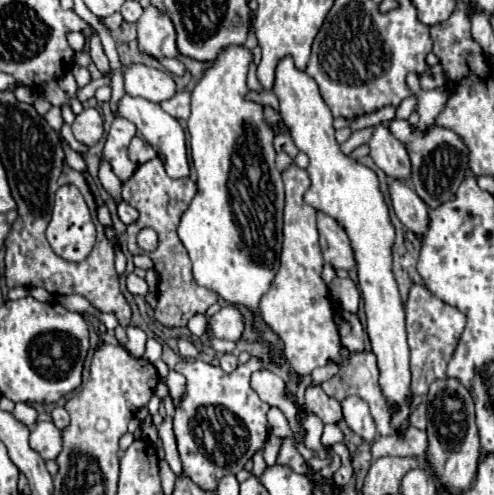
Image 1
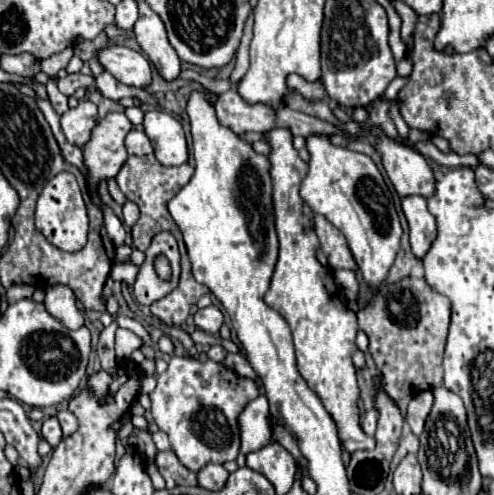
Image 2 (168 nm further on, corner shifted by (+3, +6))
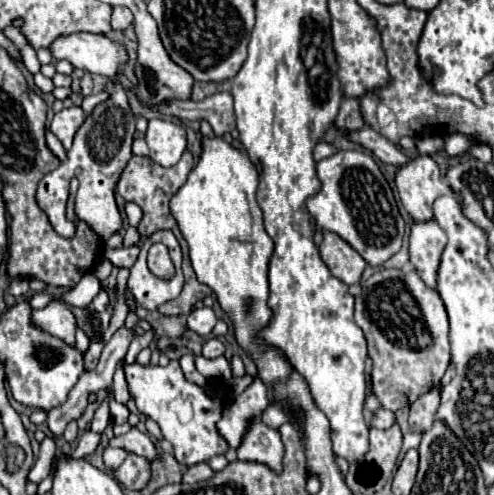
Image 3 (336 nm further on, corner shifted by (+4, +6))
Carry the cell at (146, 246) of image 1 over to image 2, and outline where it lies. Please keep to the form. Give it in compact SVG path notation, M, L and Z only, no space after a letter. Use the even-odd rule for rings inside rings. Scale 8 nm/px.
M127 202L123 206L123 218L125 218L127 226L133 226L137 222L137 218L139 218L139 208L133 202Z

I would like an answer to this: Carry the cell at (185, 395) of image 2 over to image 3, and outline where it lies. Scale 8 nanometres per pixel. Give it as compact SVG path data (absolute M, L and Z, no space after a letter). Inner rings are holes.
M170 360L168 366L140 366L140 364L132 364L132 366L124 366L126 370L126 382L130 386L130 392L136 400L136 406L142 414L146 414L148 418L152 418L160 430L162 430L162 436L174 446L174 456L180 464L184 466L194 466L198 462L208 462L212 456L218 456L218 454L226 454L228 450L228 442L220 436L216 424L218 420L222 418L222 412L224 412L224 406L226 406L226 400L222 394L210 394L204 386L198 386L196 382L190 382L184 378L182 374L182 368L178 364L178 360Z

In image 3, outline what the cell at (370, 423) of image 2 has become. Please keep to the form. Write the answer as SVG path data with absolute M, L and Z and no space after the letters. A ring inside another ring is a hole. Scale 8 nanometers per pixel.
M378 408L378 412L374 412L374 418L372 418L370 426L372 426L372 428L388 428L388 426L392 426L394 422L396 422L394 412L384 410L384 408Z

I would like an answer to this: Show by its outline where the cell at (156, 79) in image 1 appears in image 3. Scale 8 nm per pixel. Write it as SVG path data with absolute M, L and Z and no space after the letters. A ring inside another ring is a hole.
M70 34L68 38L56 38L50 52L54 60L68 60L74 68L106 78L122 74L128 62L126 46L104 34Z

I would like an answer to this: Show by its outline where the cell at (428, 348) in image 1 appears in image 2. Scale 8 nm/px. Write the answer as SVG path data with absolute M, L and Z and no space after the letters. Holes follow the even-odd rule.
M401 278L399 282L383 282L369 298L369 302L357 310L359 330L367 334L369 338L369 352L375 360L375 366L381 374L381 380L385 384L385 392L391 400L401 400L405 396L413 396L421 390L433 390L443 384L443 350L449 330L449 316L451 316L451 304L449 298L443 294L437 294L431 290L431 286L423 278Z

